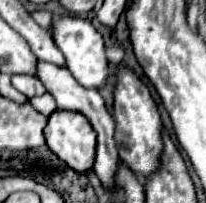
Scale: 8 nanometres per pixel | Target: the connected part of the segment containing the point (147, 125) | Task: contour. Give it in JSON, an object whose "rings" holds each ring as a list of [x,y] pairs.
{"rings":[[[110,65],[110,73],[116,77],[114,87],[114,121],[116,121],[116,147],[120,159],[138,175],[148,177],[160,165],[160,151],[162,151],[162,119],[158,115],[156,103],[142,83],[142,79],[134,73],[132,67],[118,67]]]}

